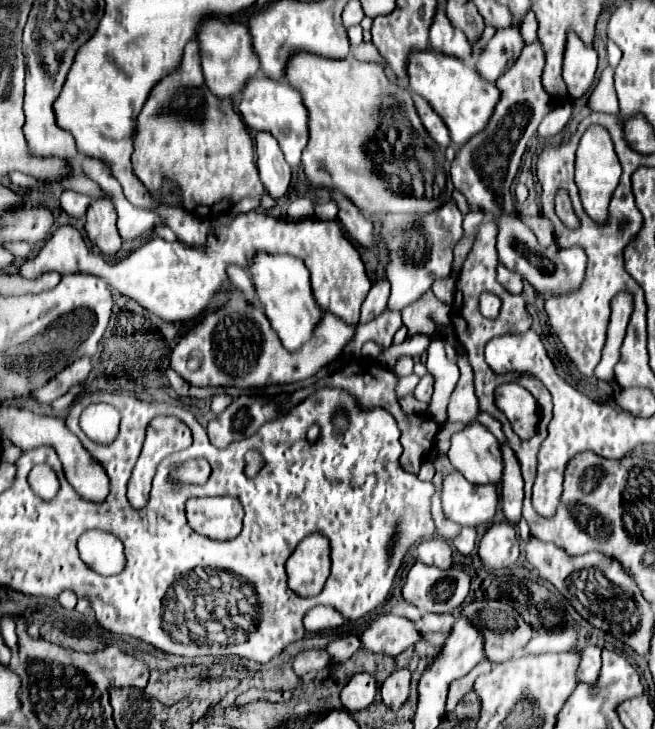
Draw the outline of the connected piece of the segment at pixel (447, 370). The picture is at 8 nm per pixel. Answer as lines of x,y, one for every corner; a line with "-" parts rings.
436,338
432,342
432,346
428,348
426,368
434,376
434,396
432,396
432,402
428,404
428,414
434,416
436,422
444,422
448,398
450,398
456,382
458,382
460,370
458,370
456,360
446,358
444,342
440,338

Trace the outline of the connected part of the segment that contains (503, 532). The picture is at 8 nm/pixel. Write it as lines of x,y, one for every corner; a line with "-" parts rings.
494,522
480,540
478,556
486,568
508,568
518,558
516,528
510,522

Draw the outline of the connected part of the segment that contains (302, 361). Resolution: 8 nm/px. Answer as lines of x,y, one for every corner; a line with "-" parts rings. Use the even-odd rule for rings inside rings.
230,288
230,298
224,306
204,314
192,328
180,336
170,354
170,366
188,384
204,386
236,386
236,388
264,388
272,384
294,384
312,378
320,368
332,362
350,342
354,326
346,326
340,318
326,312
314,328
312,340
300,350
288,352
278,334
272,330
266,314
258,304
244,300
242,292

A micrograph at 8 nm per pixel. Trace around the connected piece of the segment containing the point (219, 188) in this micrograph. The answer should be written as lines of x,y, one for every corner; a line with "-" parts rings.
196,40
186,44
176,70
152,88
136,120
132,170
152,194
160,190
164,178
180,186
184,208
202,218
222,214
248,196
260,198
260,208
266,214
276,206
260,182
254,142
240,114
232,108
232,100
212,94
204,84

